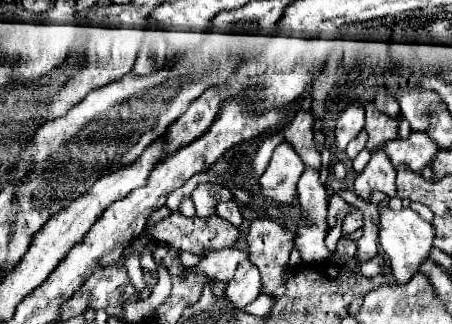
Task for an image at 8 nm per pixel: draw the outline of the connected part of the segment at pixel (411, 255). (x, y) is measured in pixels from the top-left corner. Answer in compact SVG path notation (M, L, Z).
M381 209L381 231L379 231L379 243L389 259L391 273L399 285L409 283L409 279L419 273L419 267L423 261L429 259L429 253L433 249L435 229L431 223L425 223L413 209Z

